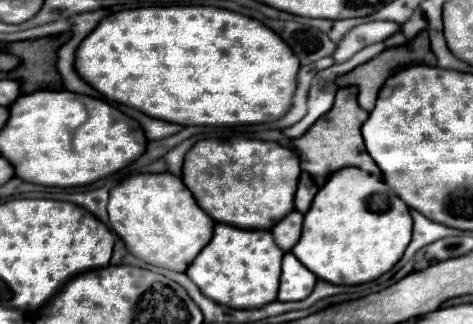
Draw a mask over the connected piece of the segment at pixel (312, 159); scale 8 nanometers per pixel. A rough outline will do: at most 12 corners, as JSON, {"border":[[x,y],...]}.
{"border":[[357,86],[301,138],[283,138],[319,186],[335,170],[381,178],[361,126],[369,114]]}

